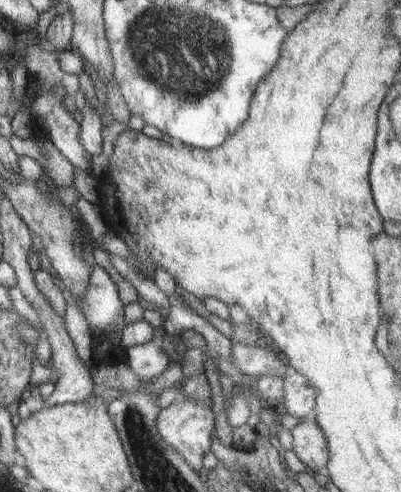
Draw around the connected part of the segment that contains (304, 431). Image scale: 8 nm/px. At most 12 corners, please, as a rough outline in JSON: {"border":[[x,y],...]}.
{"border":[[314,418],[293,430],[292,452],[312,473],[325,471],[328,443]]}

